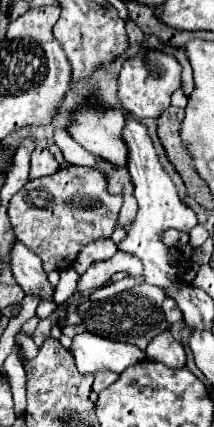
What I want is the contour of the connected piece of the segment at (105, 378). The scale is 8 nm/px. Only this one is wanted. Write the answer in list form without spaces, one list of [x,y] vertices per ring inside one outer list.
[[[106,371],[96,373],[96,375],[94,375],[94,385],[92,385],[92,389],[94,389],[96,393],[100,393],[102,389],[106,389],[108,385],[112,385],[116,379],[118,379],[116,373],[106,373]]]

